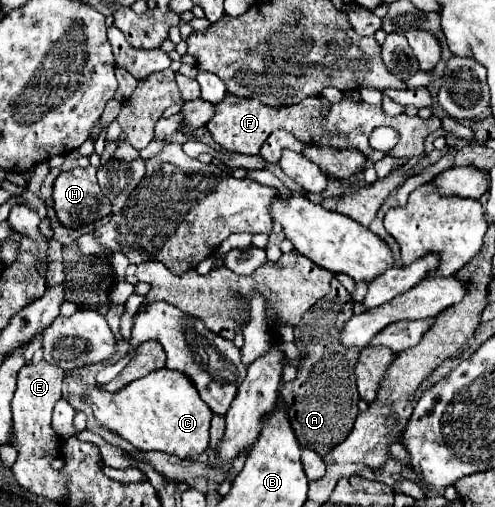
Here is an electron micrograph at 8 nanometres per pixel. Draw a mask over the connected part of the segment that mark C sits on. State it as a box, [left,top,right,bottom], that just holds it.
[84,371,212,459]

